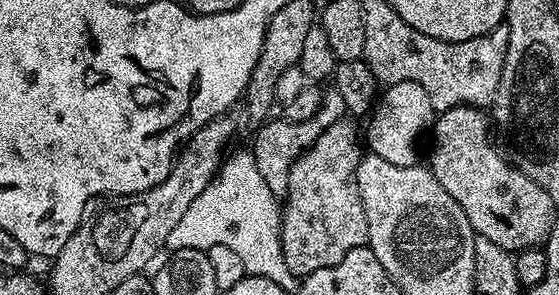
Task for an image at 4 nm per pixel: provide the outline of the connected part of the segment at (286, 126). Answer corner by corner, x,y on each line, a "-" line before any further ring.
330,86
323,91
320,110
316,114
312,114
312,118
307,120
287,120
285,118
274,120
275,118
270,118
257,129
258,137
255,138
254,145
252,145
254,161
256,166
260,166
260,174
264,177
264,182
268,182
268,190
272,190
274,196
281,197
285,193
290,177
290,167
301,158
303,152
314,145
316,138
320,138
320,134
324,134
324,130
328,130
328,126
332,126
346,115
344,98
340,98
338,91

